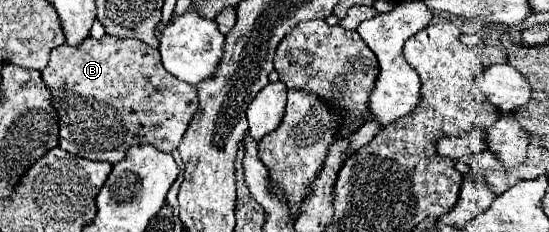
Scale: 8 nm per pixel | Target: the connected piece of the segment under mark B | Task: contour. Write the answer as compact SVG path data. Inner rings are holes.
M104 35L102 39L86 37L80 45L60 45L50 53L50 61L42 71L42 81L52 93L54 109L60 125L60 147L72 155L90 161L118 163L132 145L154 145L160 151L172 153L182 141L188 123L198 109L196 87L178 81L170 75L160 61L160 53L138 39L118 39Z

